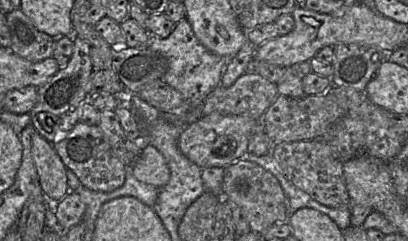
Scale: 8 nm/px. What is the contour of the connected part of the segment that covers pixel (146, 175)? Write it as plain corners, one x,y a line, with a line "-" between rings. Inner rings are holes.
146,145
141,149
138,157
128,167
128,172
137,180
155,187
165,186
170,178
164,158
152,145

